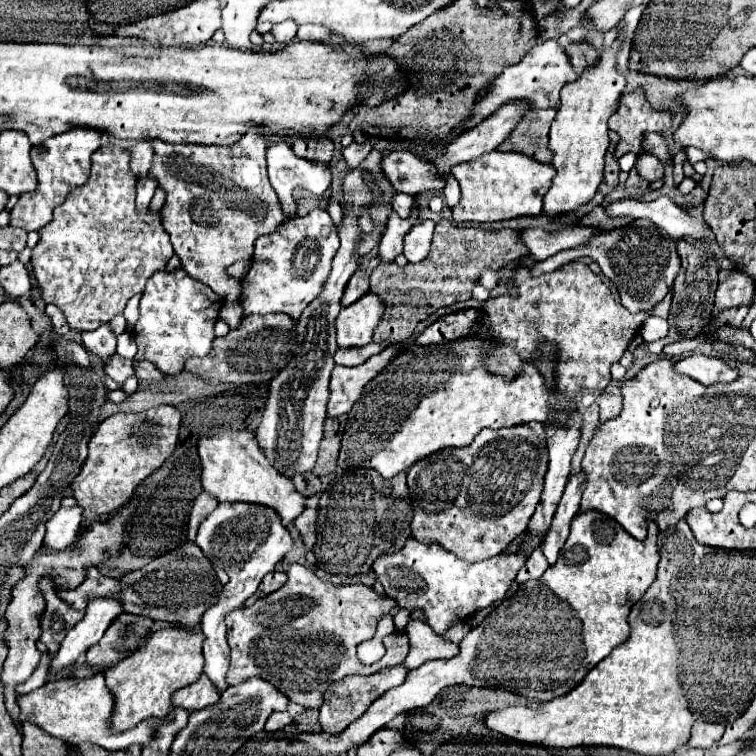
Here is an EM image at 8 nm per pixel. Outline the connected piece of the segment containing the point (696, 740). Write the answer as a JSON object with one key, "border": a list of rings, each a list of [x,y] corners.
{"border":[[[697,720],[691,728],[691,738],[689,738],[689,746],[691,748],[713,748],[721,736],[725,732],[723,724],[709,724],[703,720]]]}

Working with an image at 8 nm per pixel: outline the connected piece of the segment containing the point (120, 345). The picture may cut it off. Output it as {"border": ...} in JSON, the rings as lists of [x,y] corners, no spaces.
{"border":[[[123,332],[117,338],[117,354],[123,358],[133,358],[137,354],[137,346],[135,346],[135,340],[131,338],[131,332]]]}

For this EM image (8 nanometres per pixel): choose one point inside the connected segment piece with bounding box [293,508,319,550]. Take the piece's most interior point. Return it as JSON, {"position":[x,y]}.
{"position":[305,523]}

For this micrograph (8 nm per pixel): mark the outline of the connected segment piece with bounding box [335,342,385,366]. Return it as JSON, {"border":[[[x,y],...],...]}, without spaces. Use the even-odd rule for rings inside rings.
{"border":[[[375,342],[367,344],[367,346],[361,346],[361,348],[355,348],[355,350],[337,350],[335,354],[335,362],[341,364],[341,366],[359,366],[361,362],[367,362],[371,356],[379,354],[385,346],[379,346]]]}

